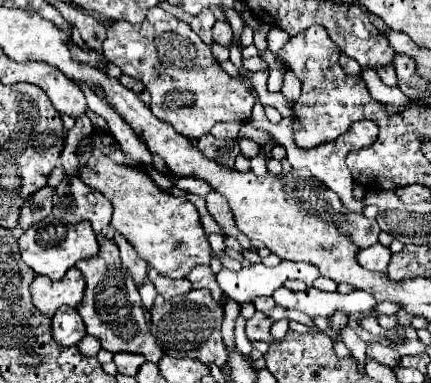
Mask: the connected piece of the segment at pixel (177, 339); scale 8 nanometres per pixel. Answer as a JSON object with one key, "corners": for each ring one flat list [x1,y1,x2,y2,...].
{"corners":[[192,289,186,295,172,301,166,301,158,295,150,315,152,315,152,333,158,345,162,347,162,351,170,357,190,357,190,359,198,359,204,365,222,367,228,359,228,351,220,335,226,299,228,297,224,297,222,293,220,301,214,301,208,289]]}

